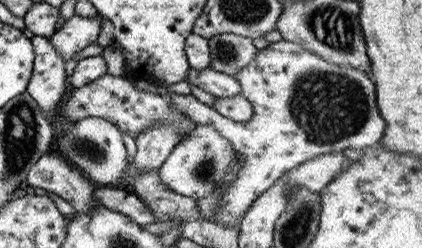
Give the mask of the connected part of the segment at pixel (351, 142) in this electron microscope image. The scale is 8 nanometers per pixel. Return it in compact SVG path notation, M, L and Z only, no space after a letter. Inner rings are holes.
M279 40L257 50L253 59L234 73L240 85L240 95L252 105L252 116L243 123L231 123L221 115L216 115L207 107L194 102L190 95L172 94L167 99L179 106L195 124L212 125L221 137L231 142L231 147L242 155L242 164L233 181L222 191L216 205L216 212L210 219L223 227L238 227L250 203L257 199L261 192L269 189L288 169L313 159L322 153L341 152L344 149L359 149L373 146L381 139L385 122L377 109L374 95L374 82L364 71L340 66L325 61L322 57L305 51L300 45Z

